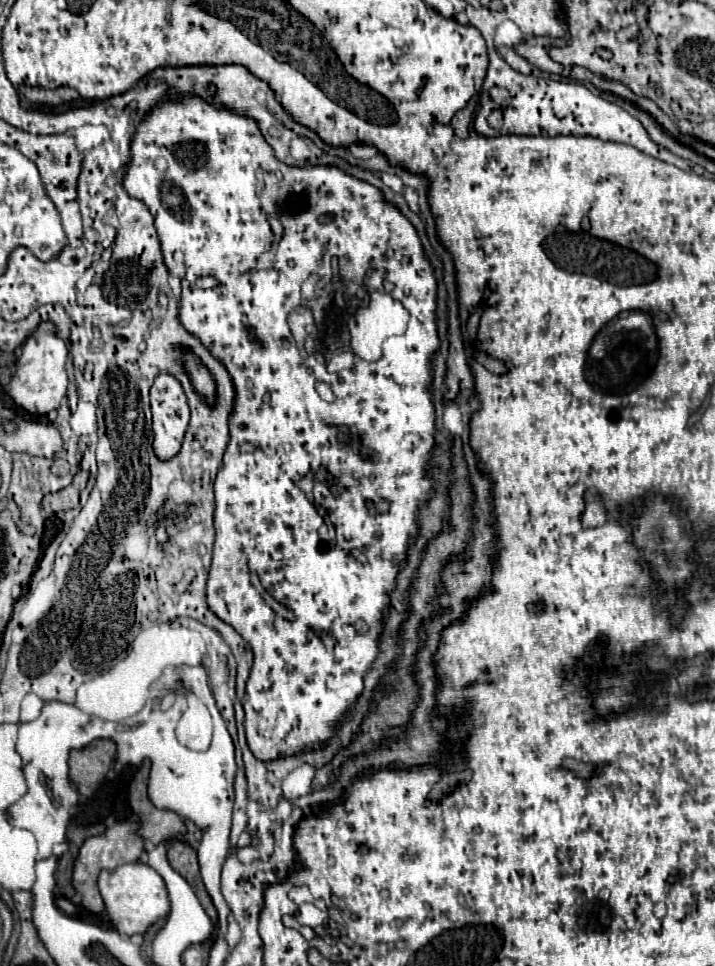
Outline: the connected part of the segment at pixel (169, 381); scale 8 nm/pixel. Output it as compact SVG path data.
M162 372L150 388L150 402L154 452L158 458L168 460L178 454L186 432L186 394L172 374Z

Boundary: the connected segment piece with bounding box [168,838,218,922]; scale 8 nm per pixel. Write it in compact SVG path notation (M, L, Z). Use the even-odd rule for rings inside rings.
M170 840L168 844L168 860L170 860L170 866L180 874L180 876L186 876L186 882L194 888L202 908L206 908L206 914L216 922L218 920L218 914L216 914L216 908L212 904L212 898L208 896L204 884L202 884L202 878L200 878L200 872L198 872L198 860L196 860L196 850L186 844L184 840Z

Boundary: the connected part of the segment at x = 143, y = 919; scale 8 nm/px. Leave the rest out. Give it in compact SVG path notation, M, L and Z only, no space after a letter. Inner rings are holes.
M130 862L114 870L102 870L98 878L98 888L104 898L110 922L120 934L144 934L148 926L152 926L156 920L164 918L170 912L168 892L162 876L142 862Z

